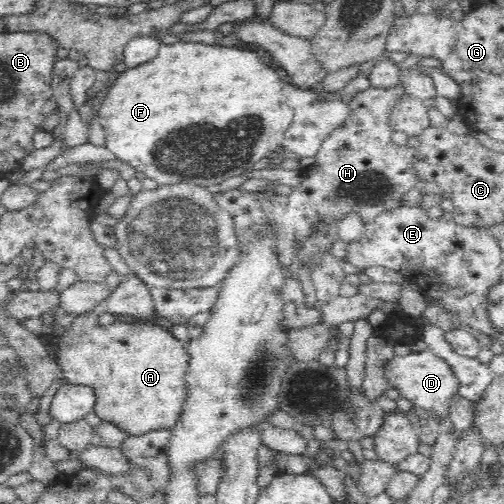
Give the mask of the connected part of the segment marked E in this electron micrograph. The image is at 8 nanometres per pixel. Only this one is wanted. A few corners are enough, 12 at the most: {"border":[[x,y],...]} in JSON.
{"border":[[377,212],[346,260],[414,279],[428,303],[498,340],[489,227]]}

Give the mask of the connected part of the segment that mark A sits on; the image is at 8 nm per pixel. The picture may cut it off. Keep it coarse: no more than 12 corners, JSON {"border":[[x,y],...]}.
{"border":[[154,322],[61,330],[70,384],[94,388],[102,421],[169,429],[187,347]]}

